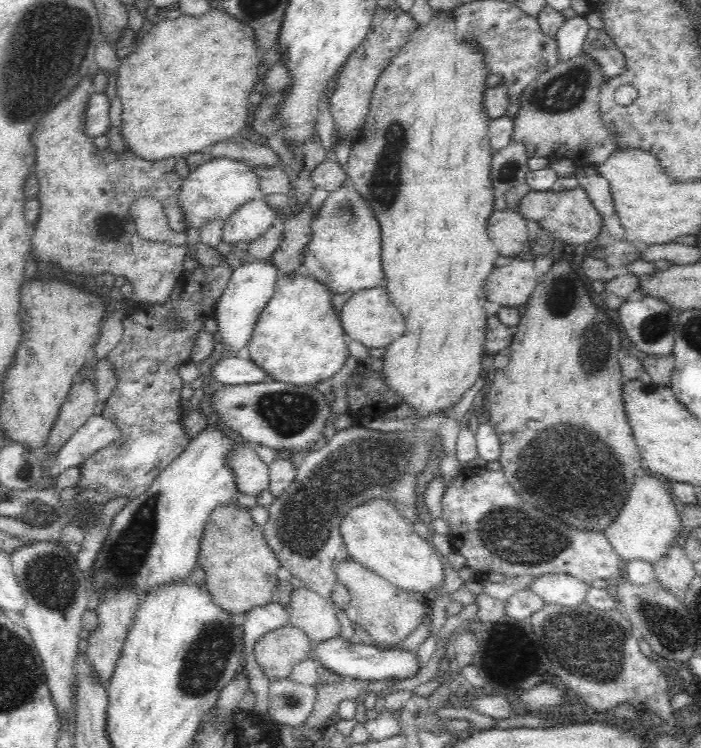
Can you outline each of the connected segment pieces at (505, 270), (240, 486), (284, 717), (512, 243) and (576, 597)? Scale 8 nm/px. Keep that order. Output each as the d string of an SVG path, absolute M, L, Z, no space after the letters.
M530 256L514 257L509 264L496 266L485 281L487 300L501 306L518 307L530 298L539 278L536 277L534 259Z
M242 442L238 446L232 446L227 452L225 465L235 476L237 492L257 496L260 491L266 490L269 468L252 447L248 448Z
M289 678L274 680L269 684L267 715L274 723L294 728L310 716L316 697L316 685L294 684Z
M492 209L485 229L500 256L514 257L524 248L528 242L526 223L516 210Z
M543 574L532 579L528 583L527 589L539 596L544 605L557 604L576 608L585 603L589 587L567 574Z

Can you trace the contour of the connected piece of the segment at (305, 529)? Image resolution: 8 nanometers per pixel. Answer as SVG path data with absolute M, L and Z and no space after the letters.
M422 422L422 424L416 424L414 426L411 427L406 427L403 431L399 431L399 432L378 432L378 431L374 431L374 430L366 430L366 428L361 428L360 426L351 426L351 428L348 428L347 430L340 430L337 431L336 434L334 434L334 436L332 436L332 438L330 438L330 440L328 440L328 442L326 442L326 444L324 444L324 446L322 446L322 448L320 448L320 450L318 451L314 451L314 452L310 452L301 462L301 466L299 468L299 470L297 471L297 473L295 474L295 479L294 482L292 482L292 484L286 488L286 490L284 490L284 494L282 494L282 496L279 496L278 499L276 499L274 501L274 503L270 506L270 508L268 508L268 514L270 515L268 520L266 520L266 523L262 526L262 532L264 535L264 538L266 539L267 545L270 547L270 550L272 550L272 552L275 554L275 557L278 559L279 562L279 566L284 566L284 568L288 569L290 571L290 574L292 574L292 576L295 576L296 578L298 578L298 580L302 581L302 584L304 584L304 587L308 587L310 590L318 593L320 596L328 599L328 601L330 601L330 603L332 603L332 607L334 607L334 609L336 609L336 616L338 617L338 620L340 621L340 626L341 626L341 634L340 636L344 637L345 639L348 639L348 641L350 642L355 642L355 644L358 644L360 641L352 638L352 636L354 636L354 631L352 630L352 621L354 620L353 616L351 614L347 614L346 611L342 610L341 608L335 608L335 604L333 604L333 602L331 602L331 598L330 595L332 594L334 585L336 584L335 581L335 576L334 576L334 571L333 570L333 566L338 562L341 561L342 559L345 559L346 557L348 557L348 551L346 550L346 545L344 544L342 535L340 534L339 531L339 526L341 523L342 518L344 518L344 516L346 516L348 514L348 512L350 512L352 509L360 506L360 504L364 504L364 502L368 502L368 500L374 500L374 498L382 498L383 500L387 501L388 498L390 497L394 497L399 503L397 504L397 506L395 508L397 508L399 510L399 512L402 514L402 517L404 519L406 519L406 521L410 522L414 521L414 519L417 518L417 513L416 513L416 509L415 509L415 501L416 501L416 496L414 494L414 487L416 486L416 478L418 478L421 474L422 474L422 470L424 470L424 461L426 460L426 456L428 456L428 450L430 450L430 438L432 436L434 432L432 431L432 428L430 428L430 426L428 426L428 424L424 424L424 422Z

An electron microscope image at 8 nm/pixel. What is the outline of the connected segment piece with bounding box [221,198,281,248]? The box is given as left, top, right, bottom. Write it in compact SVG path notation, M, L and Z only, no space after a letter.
M256 198L246 202L221 226L221 241L233 248L238 242L250 244L256 242L266 234L266 230L273 226L274 220L281 213L270 208L264 200Z

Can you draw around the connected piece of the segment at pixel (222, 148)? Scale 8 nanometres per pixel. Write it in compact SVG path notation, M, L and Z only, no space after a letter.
M248 139L242 142L230 140L212 144L205 150L211 158L227 158L234 162L244 162L248 167L278 166L278 157L267 145L257 145Z

